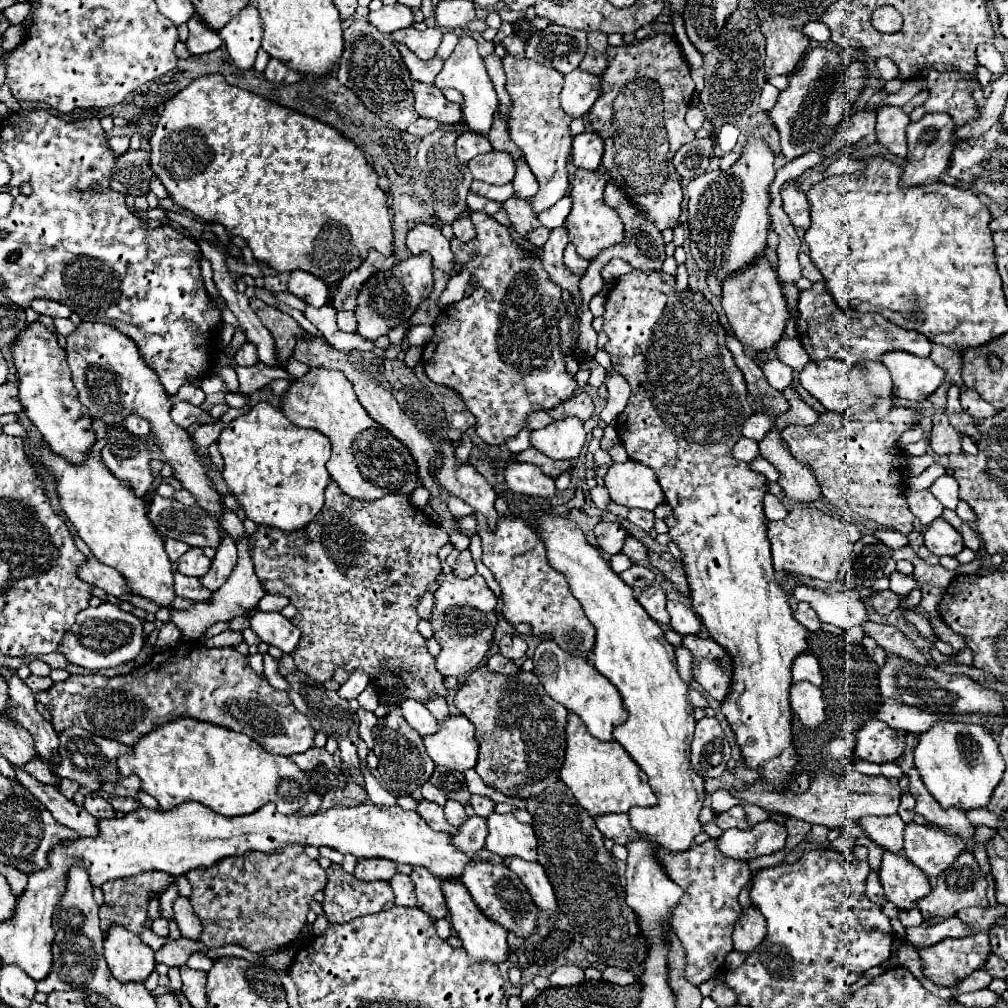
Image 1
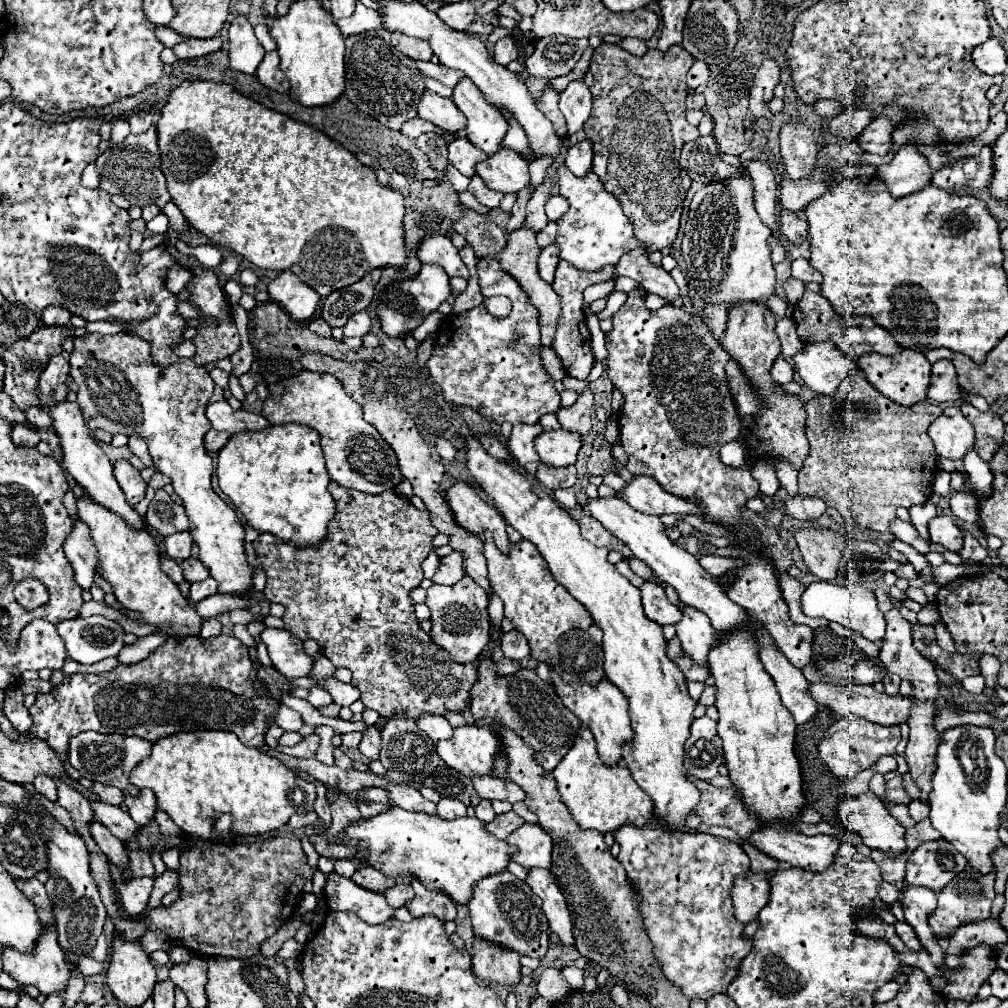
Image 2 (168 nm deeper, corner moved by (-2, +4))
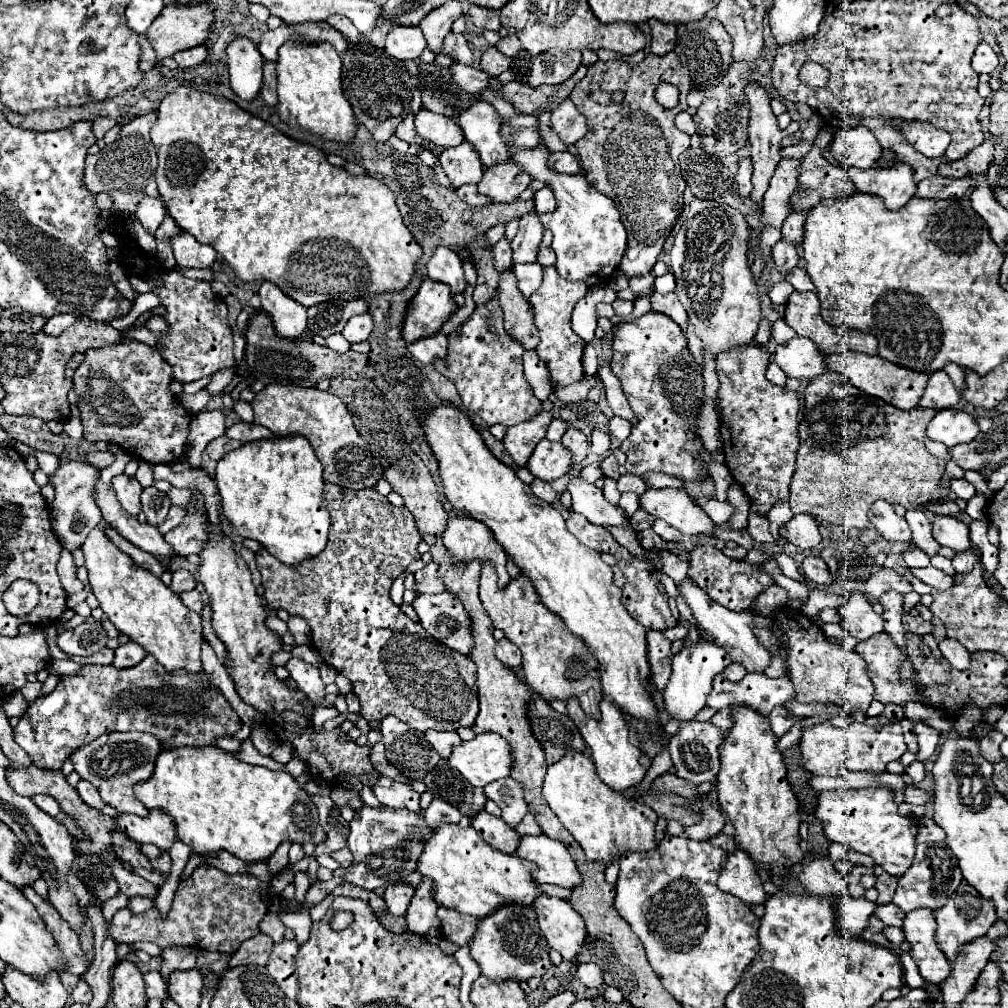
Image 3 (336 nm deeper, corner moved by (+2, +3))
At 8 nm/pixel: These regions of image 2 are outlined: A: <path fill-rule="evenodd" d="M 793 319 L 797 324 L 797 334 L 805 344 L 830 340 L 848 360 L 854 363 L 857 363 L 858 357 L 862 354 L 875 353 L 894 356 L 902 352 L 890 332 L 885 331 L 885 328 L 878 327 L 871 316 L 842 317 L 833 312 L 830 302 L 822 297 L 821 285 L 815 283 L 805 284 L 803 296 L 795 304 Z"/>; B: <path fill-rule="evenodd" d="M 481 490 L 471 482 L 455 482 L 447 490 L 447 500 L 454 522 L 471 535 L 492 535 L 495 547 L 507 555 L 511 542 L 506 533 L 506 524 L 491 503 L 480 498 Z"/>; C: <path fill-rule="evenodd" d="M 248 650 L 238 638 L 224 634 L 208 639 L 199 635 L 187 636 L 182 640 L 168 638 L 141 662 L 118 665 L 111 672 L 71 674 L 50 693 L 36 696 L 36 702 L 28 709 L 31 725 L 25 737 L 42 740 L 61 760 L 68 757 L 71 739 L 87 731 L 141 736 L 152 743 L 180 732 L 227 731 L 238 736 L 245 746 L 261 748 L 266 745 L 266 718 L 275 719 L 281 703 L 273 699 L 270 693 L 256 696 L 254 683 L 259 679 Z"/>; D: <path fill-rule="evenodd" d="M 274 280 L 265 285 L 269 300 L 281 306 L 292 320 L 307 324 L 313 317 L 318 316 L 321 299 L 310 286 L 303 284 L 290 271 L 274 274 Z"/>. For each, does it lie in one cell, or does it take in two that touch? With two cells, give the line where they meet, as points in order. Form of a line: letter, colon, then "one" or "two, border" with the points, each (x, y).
A: one
B: one
C: one
D: one

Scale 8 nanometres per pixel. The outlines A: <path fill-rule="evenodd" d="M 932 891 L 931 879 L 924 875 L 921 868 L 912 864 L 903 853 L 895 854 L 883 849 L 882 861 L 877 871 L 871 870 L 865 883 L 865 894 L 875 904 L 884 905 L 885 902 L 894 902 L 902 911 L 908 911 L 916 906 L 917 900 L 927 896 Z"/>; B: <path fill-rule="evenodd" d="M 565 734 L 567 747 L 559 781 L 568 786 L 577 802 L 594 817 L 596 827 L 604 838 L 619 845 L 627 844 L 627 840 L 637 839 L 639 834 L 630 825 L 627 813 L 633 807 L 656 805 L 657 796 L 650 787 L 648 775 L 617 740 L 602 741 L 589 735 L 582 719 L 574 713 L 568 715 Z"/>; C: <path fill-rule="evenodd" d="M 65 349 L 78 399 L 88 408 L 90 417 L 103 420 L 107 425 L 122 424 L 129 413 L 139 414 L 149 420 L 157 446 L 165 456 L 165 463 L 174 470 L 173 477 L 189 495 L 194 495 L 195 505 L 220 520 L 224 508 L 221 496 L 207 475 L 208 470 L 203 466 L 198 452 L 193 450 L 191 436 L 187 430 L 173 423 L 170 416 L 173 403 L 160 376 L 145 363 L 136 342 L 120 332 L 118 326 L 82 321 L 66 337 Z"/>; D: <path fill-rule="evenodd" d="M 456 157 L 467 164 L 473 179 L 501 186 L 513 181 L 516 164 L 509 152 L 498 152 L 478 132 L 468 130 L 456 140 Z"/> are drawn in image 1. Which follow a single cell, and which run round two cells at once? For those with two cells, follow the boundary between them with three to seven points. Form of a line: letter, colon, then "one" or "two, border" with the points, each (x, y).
A: two, border (877, 871), (879, 884), (887, 900)
B: two, border (626, 813), (602, 813), (594, 817)
C: one
D: two, border (492, 151), (475, 155), (466, 163)

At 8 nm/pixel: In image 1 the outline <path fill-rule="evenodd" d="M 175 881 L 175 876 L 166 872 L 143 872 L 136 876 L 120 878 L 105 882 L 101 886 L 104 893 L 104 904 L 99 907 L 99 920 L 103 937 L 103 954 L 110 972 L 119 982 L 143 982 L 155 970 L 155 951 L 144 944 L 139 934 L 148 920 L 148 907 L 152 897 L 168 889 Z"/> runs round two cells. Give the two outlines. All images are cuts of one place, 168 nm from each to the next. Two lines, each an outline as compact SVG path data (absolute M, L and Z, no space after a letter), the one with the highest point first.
M153 871L111 880L102 884L101 890L104 893L104 904L99 907L99 920L103 933L106 933L109 924L118 923L128 931L133 932L133 934L139 935L145 927L146 920L148 920L150 900L152 900L152 897L166 891L172 881L175 881L175 876L171 876L166 872Z
M118 923L109 924L103 937L103 954L119 982L143 982L155 970L155 951L139 935Z

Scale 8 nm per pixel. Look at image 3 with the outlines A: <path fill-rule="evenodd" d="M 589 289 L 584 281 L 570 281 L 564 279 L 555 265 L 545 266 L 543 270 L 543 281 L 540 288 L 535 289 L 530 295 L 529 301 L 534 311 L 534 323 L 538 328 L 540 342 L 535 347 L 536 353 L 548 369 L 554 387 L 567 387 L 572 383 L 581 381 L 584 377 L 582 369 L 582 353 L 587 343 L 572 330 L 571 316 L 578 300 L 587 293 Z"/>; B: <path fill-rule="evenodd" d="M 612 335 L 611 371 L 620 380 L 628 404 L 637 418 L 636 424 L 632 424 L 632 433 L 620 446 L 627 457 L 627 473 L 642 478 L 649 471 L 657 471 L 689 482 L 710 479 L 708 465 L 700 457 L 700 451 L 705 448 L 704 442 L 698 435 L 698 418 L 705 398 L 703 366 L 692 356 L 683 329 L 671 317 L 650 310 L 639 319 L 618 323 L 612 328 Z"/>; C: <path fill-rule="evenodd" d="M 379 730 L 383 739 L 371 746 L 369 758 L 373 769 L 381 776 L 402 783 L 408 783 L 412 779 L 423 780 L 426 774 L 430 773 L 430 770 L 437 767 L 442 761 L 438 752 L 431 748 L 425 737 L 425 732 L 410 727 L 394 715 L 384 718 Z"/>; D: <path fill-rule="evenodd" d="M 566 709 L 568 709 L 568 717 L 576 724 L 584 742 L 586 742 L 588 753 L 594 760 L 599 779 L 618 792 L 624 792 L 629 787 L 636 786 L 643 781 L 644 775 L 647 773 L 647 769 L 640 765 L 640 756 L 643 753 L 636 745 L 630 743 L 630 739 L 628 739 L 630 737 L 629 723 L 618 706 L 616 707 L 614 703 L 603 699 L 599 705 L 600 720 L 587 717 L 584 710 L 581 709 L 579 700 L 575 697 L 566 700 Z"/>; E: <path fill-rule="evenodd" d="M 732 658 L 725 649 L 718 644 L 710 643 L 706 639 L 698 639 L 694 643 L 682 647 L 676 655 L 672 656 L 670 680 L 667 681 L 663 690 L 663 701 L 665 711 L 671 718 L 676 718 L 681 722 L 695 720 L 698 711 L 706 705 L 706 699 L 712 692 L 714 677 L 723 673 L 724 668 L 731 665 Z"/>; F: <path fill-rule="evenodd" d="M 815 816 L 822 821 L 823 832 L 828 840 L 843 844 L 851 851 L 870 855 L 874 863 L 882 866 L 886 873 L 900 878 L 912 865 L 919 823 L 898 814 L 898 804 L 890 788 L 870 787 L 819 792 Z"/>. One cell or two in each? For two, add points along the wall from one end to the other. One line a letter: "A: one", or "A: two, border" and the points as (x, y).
A: one
B: one
C: two, border (380, 742), (384, 745), (384, 753), (387, 760), (409, 780)
D: one
E: one
F: one

